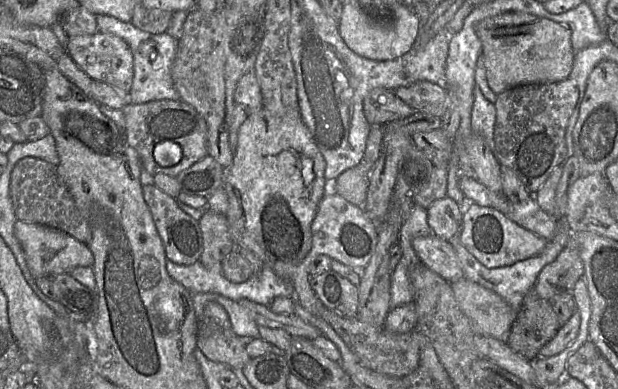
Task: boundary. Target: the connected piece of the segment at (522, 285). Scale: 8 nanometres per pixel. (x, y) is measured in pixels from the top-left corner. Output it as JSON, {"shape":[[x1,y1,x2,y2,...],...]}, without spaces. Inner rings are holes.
{"shape":[[559,225,557,234,551,239,547,240,547,244,544,250,533,257,519,261,511,266,505,266,500,268,487,268,480,263,467,249,462,245,460,241,460,234,457,234,450,240,453,246,464,277,482,285,483,287,493,290,504,298,507,303,512,307,514,311,519,312,525,295,534,287,539,274,542,269,549,263,553,262,560,252,568,245,568,237,570,231,562,225]]}

